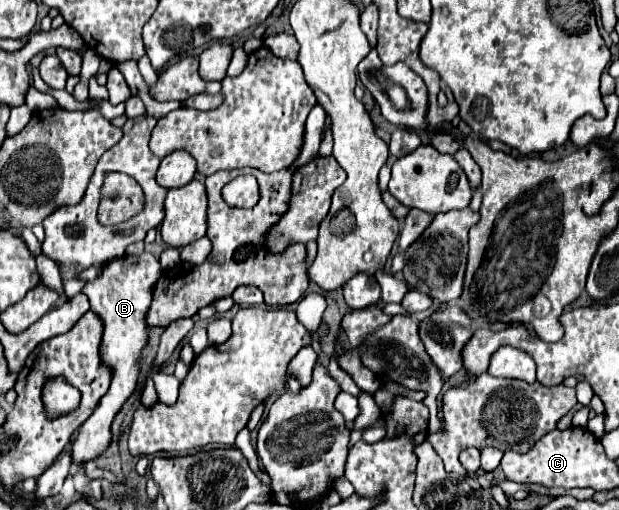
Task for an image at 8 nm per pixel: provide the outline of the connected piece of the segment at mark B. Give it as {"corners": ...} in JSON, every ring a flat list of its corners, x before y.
{"corners":[[143,252,141,256,123,256,123,258,111,258,105,268,99,272,99,276,91,282,85,282,83,290,91,302,91,310,101,314,101,320,105,322,105,336,101,344,103,360,113,368,113,380,109,392,101,398,97,410,85,420,85,424,79,430,77,440,71,442,73,448,73,464,89,462,97,458,111,442,111,422,115,414,121,410,123,402,131,396,137,384,139,374,139,354,147,344,149,328,145,324,145,312,149,310,151,298,153,298,153,284,157,282,157,276,161,276,161,264,151,252]]}

